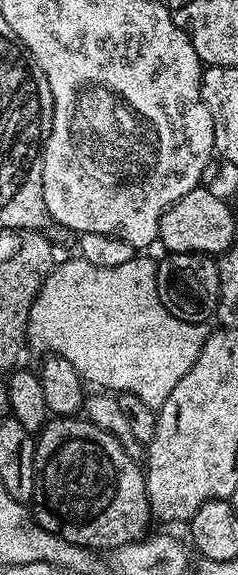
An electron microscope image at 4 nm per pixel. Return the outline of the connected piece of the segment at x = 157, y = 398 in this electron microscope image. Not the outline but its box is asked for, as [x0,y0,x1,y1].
[27,255,209,411]

